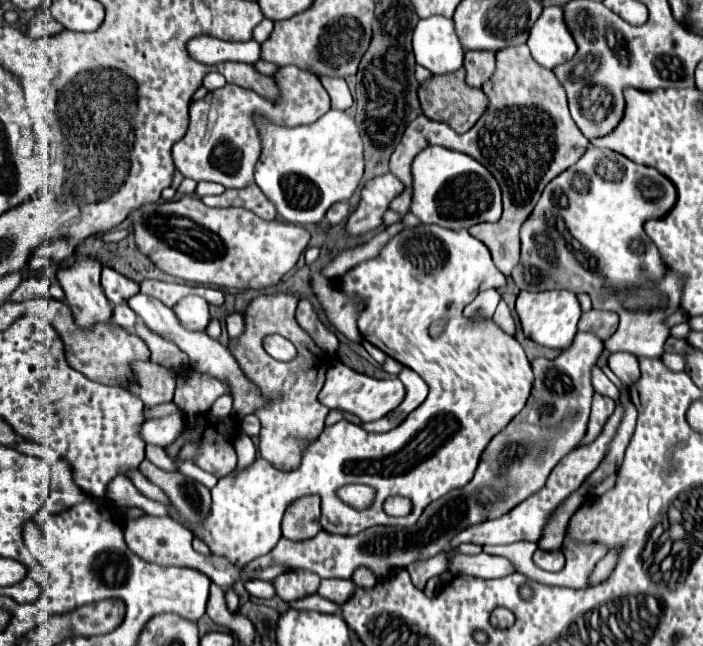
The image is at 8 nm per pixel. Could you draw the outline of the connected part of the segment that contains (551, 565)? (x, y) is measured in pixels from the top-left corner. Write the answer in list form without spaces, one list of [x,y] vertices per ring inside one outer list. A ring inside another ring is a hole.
[[[537,549],[533,555],[533,561],[543,571],[561,571],[563,565],[565,565],[565,557],[563,557],[561,551],[547,553],[547,551]]]

